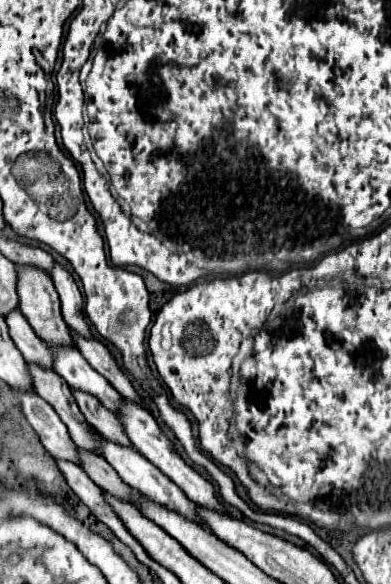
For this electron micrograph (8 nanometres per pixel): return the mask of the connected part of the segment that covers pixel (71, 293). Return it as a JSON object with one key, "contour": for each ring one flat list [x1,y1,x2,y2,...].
{"contour":[[55,264,51,270,51,278,53,278,57,294,61,298,61,310,63,310,63,318,65,318,67,326,71,330,75,330,75,334,83,334,83,338,93,338,85,312,83,312,83,296,79,292,73,276,65,268]]}

